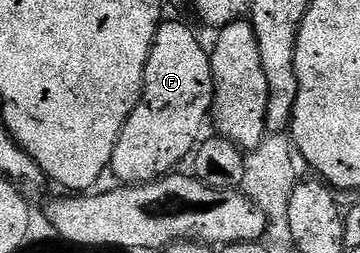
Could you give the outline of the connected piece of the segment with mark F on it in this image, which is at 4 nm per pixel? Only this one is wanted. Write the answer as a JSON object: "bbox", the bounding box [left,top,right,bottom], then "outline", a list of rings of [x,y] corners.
{"bbox":[110,21,214,184],"outline":[[[161,21],[152,41],[152,51],[144,73],[144,91],[126,124],[122,128],[122,136],[118,136],[118,144],[114,148],[110,174],[120,184],[139,184],[155,182],[165,174],[173,173],[184,157],[197,149],[202,135],[205,133],[204,122],[209,121],[212,113],[212,97],[214,96],[214,80],[212,79],[211,53],[200,43],[200,38],[184,22]]]}

